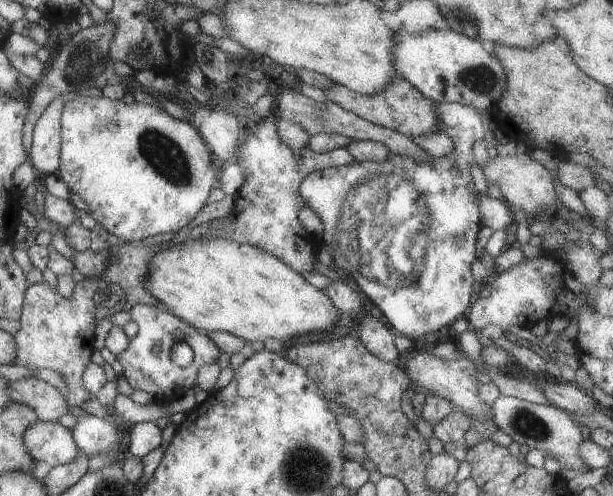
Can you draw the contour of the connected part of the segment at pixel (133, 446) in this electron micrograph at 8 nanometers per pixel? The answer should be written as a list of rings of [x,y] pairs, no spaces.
[[[145,421],[127,427],[124,451],[140,459],[160,445],[161,430],[154,421]]]

